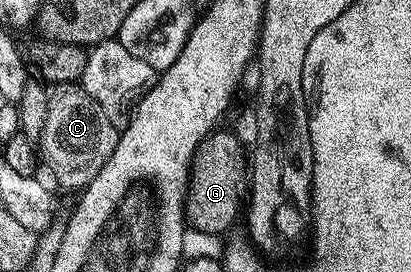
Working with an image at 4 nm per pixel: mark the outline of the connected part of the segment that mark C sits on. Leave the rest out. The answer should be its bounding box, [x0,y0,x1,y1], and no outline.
[39,89,119,189]

